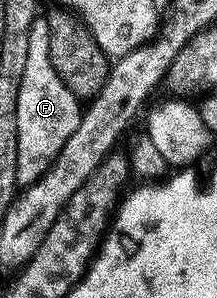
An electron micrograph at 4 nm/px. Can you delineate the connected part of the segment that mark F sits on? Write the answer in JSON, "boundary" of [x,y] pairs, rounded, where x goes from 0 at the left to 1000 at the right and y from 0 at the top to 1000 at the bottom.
{"boundary":[[[180,60],[161,67],[147,114],[129,124],[129,195],[74,342],[74,597],[88,621],[157,617],[217,577],[276,503],[295,503],[295,477],[332,463],[382,372],[359,326],[313,302],[313,289],[295,289],[276,248],[258,248],[240,221],[221,74]]]}

